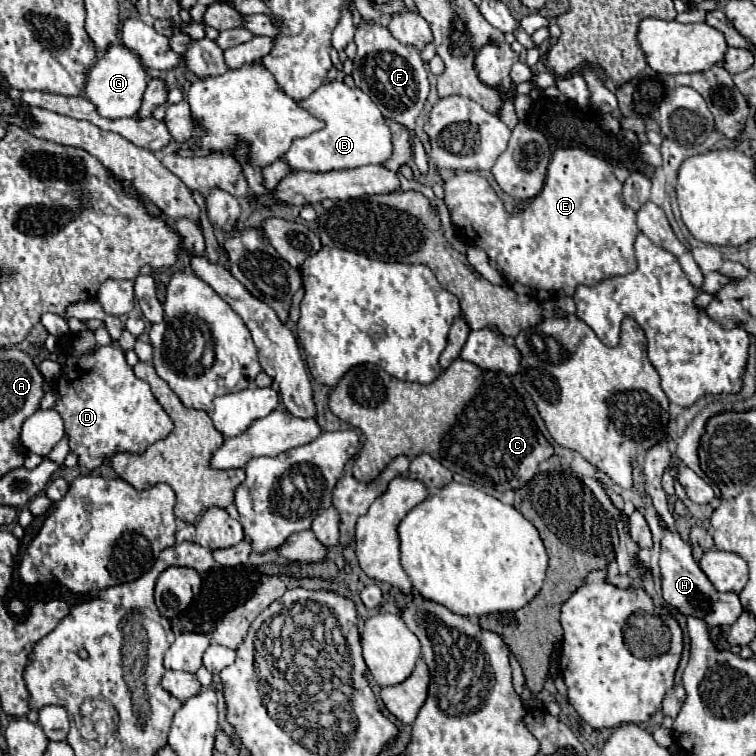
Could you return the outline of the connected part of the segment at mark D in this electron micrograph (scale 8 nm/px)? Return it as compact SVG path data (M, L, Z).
M92 332L68 334L62 342L62 352L68 358L62 368L62 376L54 382L56 390L60 392L60 400L56 402L54 408L64 418L64 428L70 440L70 450L78 454L78 464L88 470L100 466L106 456L112 456L116 452L144 452L150 444L166 438L172 430L172 420L162 410L158 400L152 396L150 386L138 380L132 368L128 368L124 360L124 350L120 350L116 344L110 344L110 346L102 346L94 354L88 354L92 346L94 346Z

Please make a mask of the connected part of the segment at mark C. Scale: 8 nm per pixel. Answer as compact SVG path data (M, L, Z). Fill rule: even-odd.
M456 358L450 368L446 368L428 386L396 380L382 368L354 366L338 380L334 388L330 388L328 406L334 416L356 426L364 434L364 448L358 452L358 458L354 458L352 466L354 478L360 482L374 480L386 468L386 464L400 454L414 458L426 452L448 470L472 480L476 486L490 486L498 492L518 490L538 472L540 462L546 460L546 450L548 458L554 454L554 448L548 440L544 440L542 432L528 414L516 388L516 378L510 378L504 372L482 372L476 364L462 358Z

